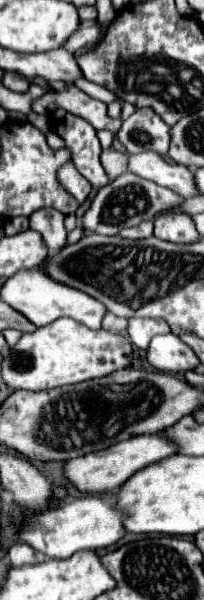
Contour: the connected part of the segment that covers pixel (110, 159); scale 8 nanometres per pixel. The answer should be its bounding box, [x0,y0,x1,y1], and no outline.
[101,148,127,180]

